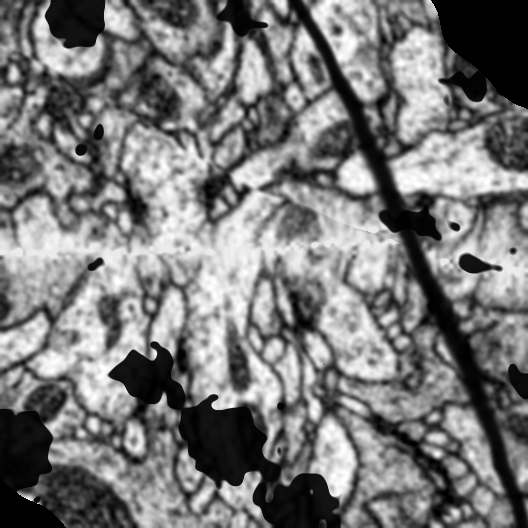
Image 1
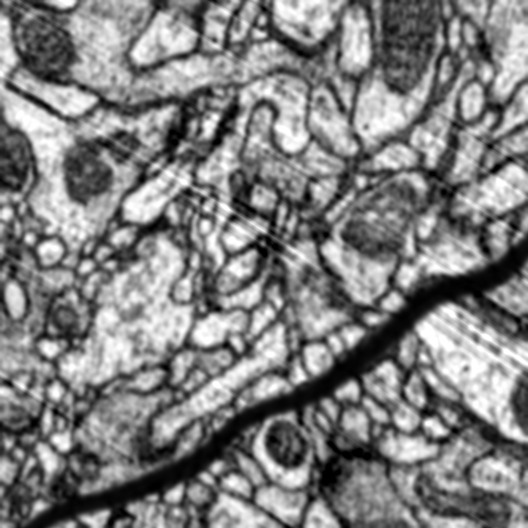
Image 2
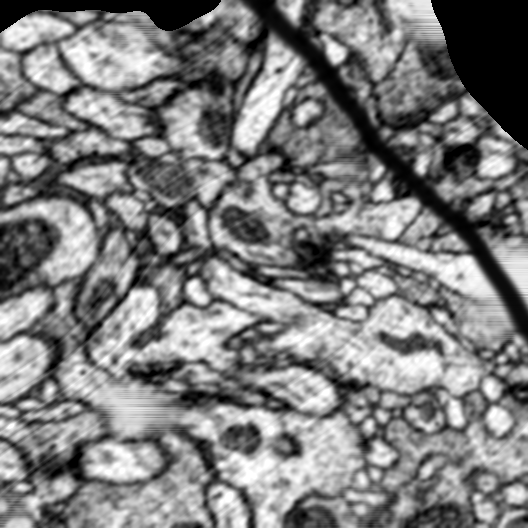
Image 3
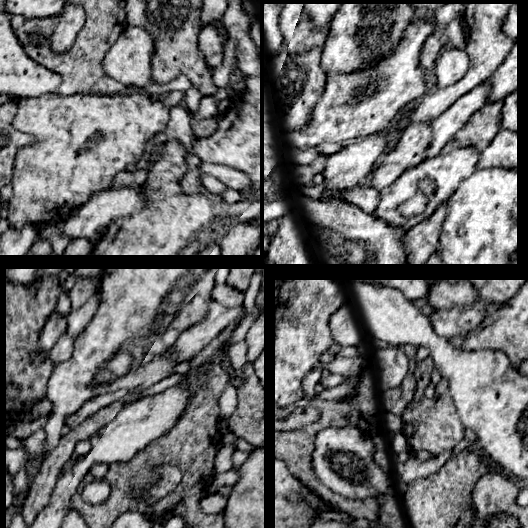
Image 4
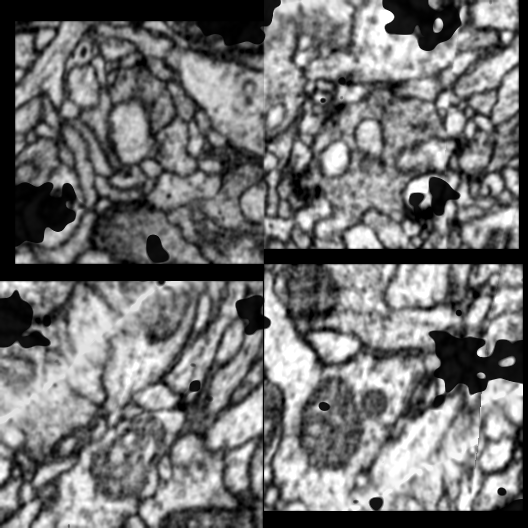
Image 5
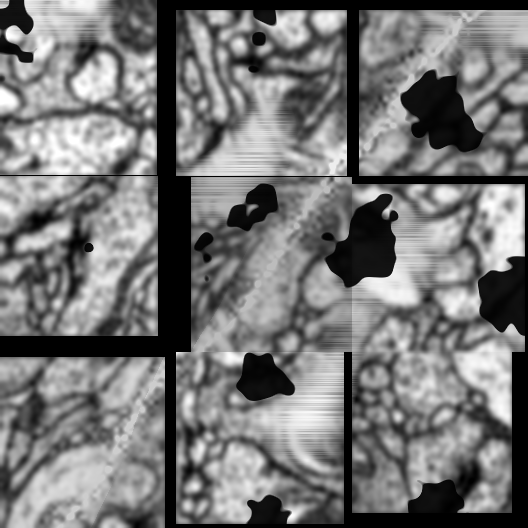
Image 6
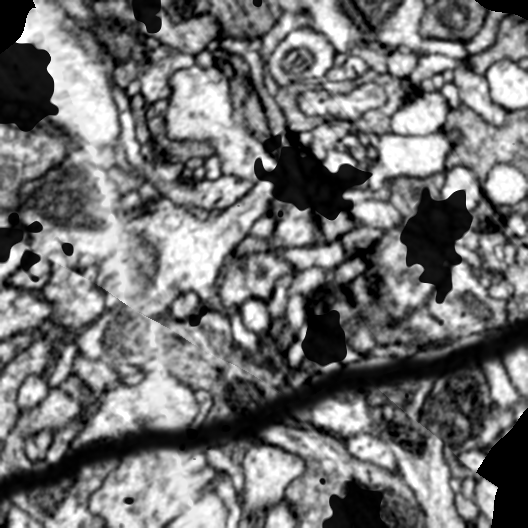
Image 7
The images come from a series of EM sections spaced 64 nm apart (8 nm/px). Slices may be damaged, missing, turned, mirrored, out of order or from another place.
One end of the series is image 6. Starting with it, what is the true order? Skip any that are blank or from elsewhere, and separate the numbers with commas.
6, 4, 1, 3, 2, 5, 7

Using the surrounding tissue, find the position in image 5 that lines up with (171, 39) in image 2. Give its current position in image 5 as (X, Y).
(415, 290)

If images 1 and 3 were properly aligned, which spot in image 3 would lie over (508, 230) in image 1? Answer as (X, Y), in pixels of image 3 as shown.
(343, 13)

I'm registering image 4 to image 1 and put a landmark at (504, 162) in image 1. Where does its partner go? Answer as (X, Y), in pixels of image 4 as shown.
(519, 427)

